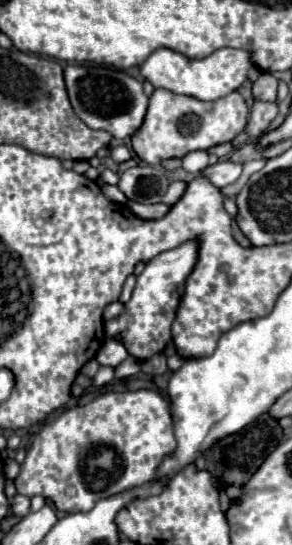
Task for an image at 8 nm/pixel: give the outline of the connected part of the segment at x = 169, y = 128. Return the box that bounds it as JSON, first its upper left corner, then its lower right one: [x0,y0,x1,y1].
[133,89,249,165]

